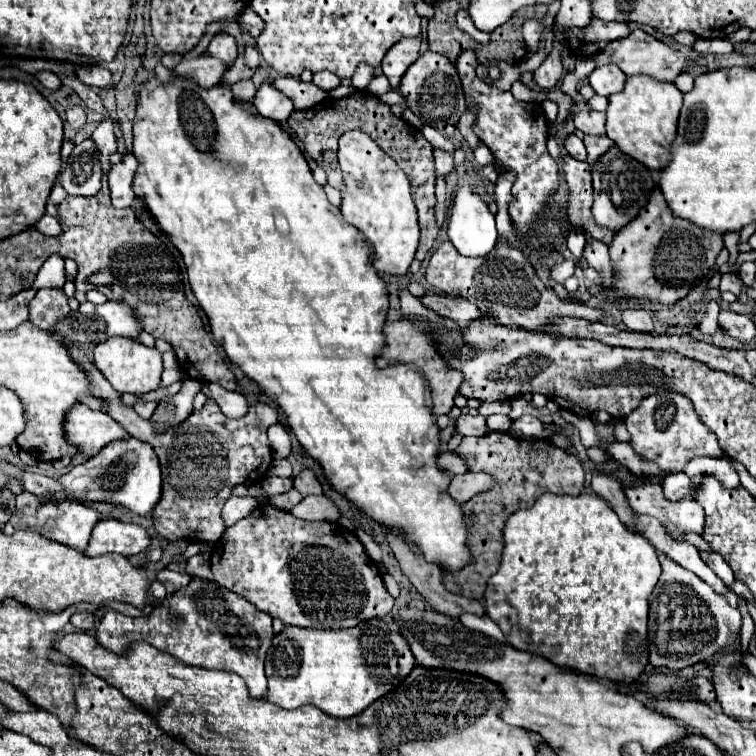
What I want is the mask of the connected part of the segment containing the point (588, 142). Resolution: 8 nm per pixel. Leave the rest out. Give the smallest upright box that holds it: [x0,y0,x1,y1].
[584,135,614,163]

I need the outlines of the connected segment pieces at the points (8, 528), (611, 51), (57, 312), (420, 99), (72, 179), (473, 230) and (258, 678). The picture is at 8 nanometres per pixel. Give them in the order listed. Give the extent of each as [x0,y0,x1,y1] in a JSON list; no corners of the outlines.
[[2,491,100,551],[596,29,688,81],[28,289,70,335],[400,51,466,135],[60,139,102,197],[448,187,496,257],[96,577,272,699]]

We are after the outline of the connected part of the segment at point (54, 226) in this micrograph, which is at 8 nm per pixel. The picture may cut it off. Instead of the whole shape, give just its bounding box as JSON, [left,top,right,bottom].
[34,215,62,235]

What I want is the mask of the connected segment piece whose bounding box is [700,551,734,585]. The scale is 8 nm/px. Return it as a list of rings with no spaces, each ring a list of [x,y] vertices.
[[[700,551],[700,557],[702,557],[702,561],[704,561],[726,585],[732,585],[732,581],[734,581],[732,569],[730,569],[730,565],[720,557],[720,553],[714,553],[714,551]]]

